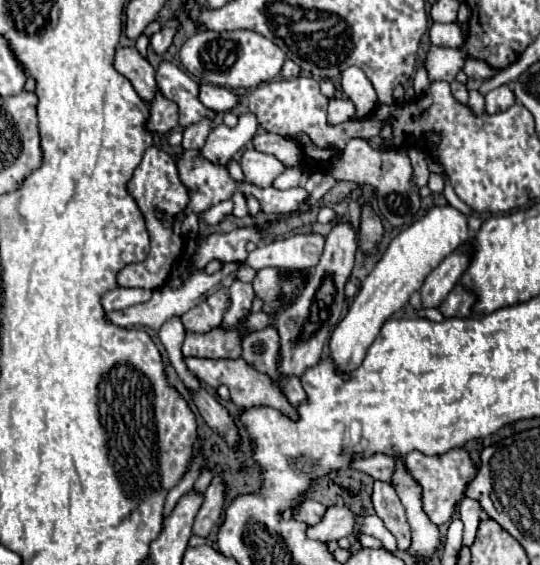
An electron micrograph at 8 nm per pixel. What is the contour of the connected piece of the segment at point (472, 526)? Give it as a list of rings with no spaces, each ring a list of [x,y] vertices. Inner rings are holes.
[[[465,497],[459,505],[459,517],[461,521],[465,523],[465,533],[463,533],[463,543],[469,547],[475,539],[475,533],[477,533],[477,525],[481,521],[481,505],[477,505],[475,499],[469,499]]]

